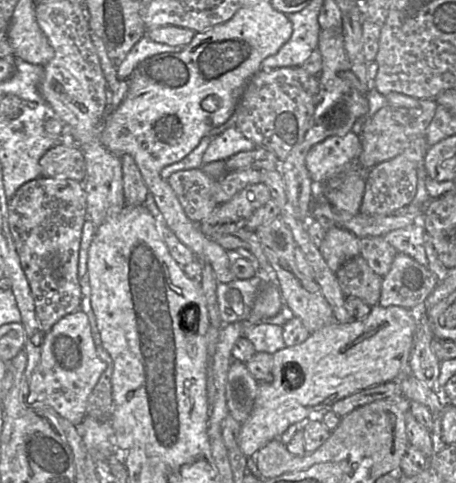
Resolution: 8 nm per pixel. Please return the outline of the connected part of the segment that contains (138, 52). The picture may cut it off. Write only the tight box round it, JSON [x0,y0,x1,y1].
[117,35,183,81]

